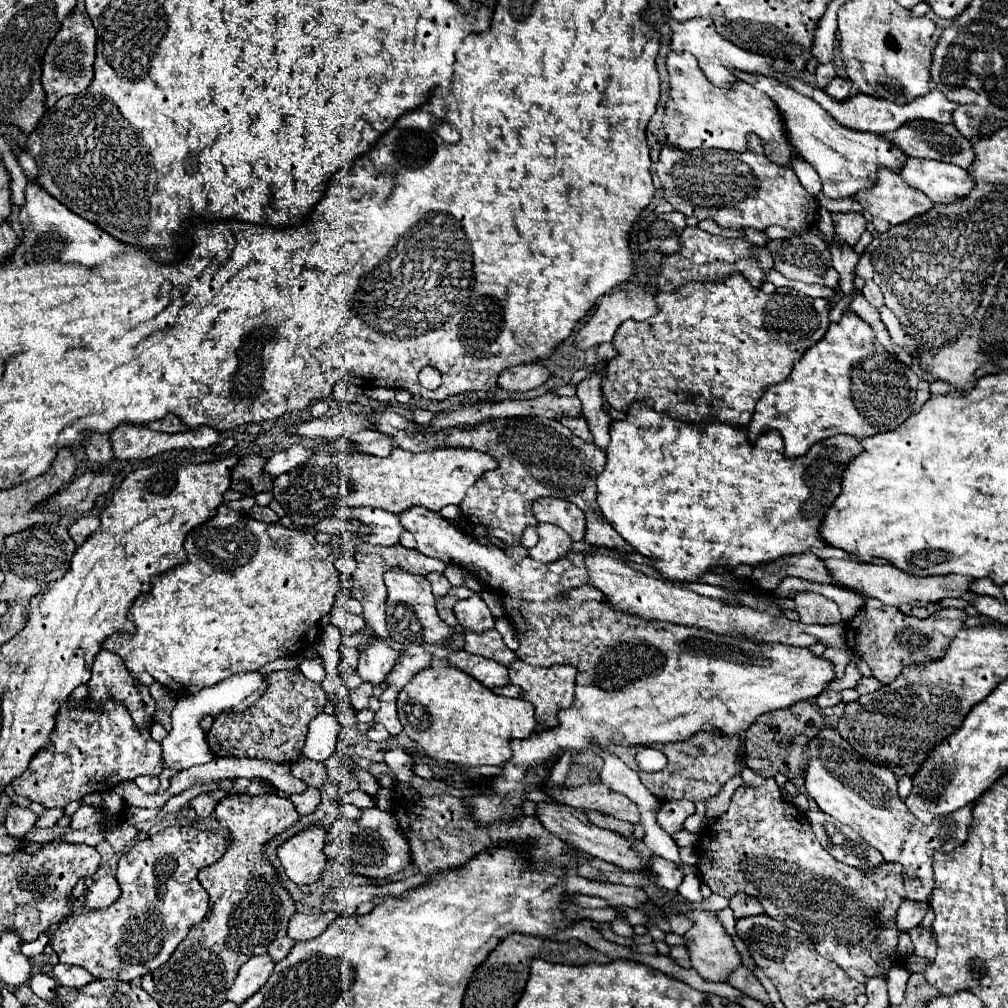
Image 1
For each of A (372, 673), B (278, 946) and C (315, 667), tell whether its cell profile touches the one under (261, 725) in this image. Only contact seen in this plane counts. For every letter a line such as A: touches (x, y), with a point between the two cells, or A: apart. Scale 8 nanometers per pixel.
A: apart
B: apart
C: touches (307, 678)

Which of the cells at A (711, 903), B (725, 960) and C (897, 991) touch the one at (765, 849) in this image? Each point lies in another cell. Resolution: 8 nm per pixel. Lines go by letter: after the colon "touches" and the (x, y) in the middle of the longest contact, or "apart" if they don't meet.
A: touches (720, 895)
B: apart
C: touches (893, 966)

